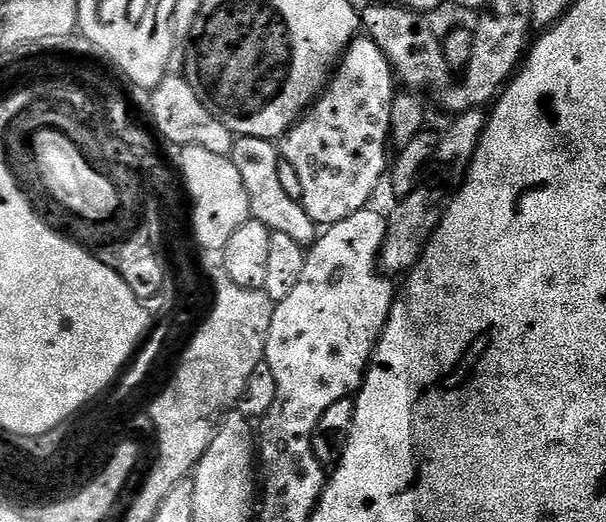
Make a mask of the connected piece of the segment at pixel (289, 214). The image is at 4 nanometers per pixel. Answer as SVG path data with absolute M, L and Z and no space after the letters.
M236 136L232 141L230 158L234 162L234 166L238 166L238 174L242 174L242 182L246 186L246 194L252 212L258 214L260 221L271 232L290 234L290 238L294 238L294 242L305 246L315 244L318 226L310 218L310 214L306 214L303 204L285 193L285 188L282 187L280 178L278 178L282 157L277 145L273 141L253 136Z

